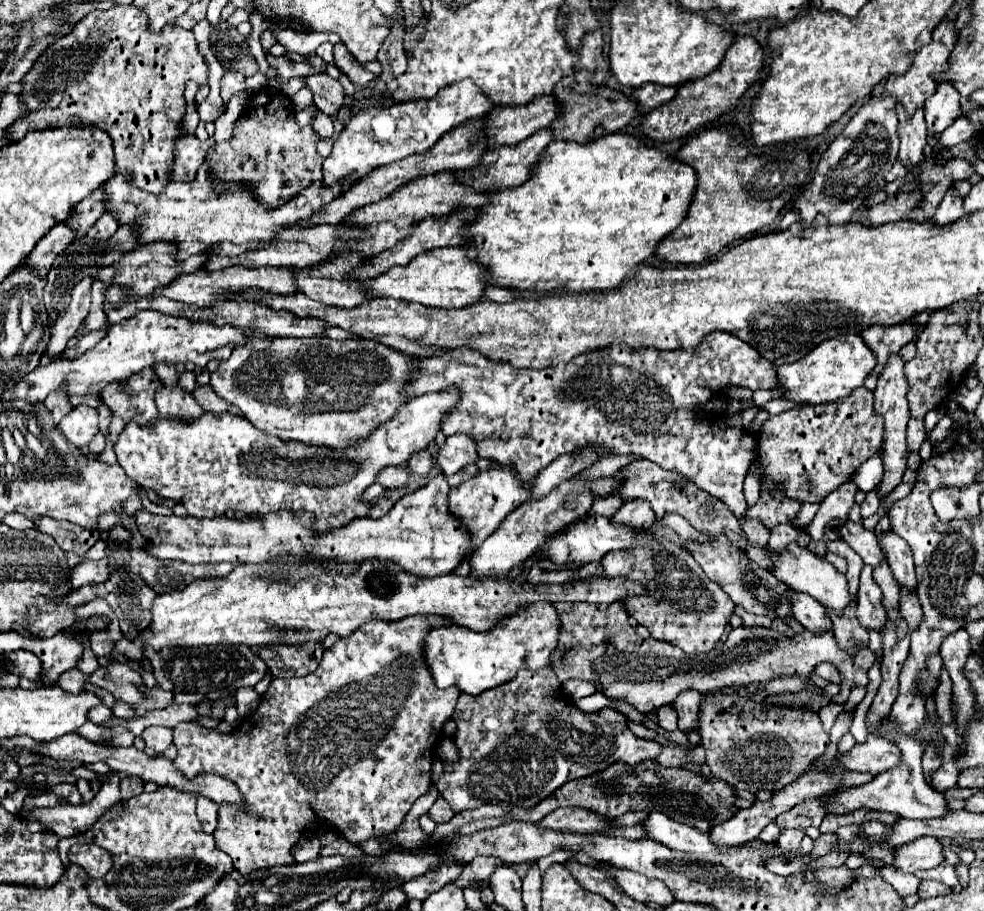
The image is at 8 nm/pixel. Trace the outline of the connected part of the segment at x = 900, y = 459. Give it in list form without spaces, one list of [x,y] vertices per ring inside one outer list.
[[[892,354],[886,362],[886,366],[882,368],[880,376],[878,376],[878,386],[874,390],[874,408],[878,414],[884,416],[884,444],[882,444],[882,462],[884,462],[884,478],[880,482],[880,492],[882,496],[886,496],[888,492],[892,492],[898,482],[902,480],[902,474],[906,472],[906,424],[910,420],[910,412],[908,412],[908,400],[906,394],[910,390],[910,384],[904,376],[904,360],[900,354]]]

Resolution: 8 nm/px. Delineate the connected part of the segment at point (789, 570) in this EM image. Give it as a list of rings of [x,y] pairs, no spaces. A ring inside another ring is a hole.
[[[730,532],[730,540],[732,540],[732,544],[736,544],[738,548],[744,548],[744,550],[748,552],[748,556],[750,556],[756,564],[762,564],[764,568],[768,568],[770,572],[774,572],[774,576],[776,576],[780,582],[792,586],[792,588],[798,590],[798,592],[810,594],[810,596],[816,598],[820,604],[824,604],[824,606],[828,606],[828,608],[832,608],[832,610],[836,610],[836,612],[842,612],[842,610],[846,608],[846,602],[850,600],[850,596],[848,596],[848,586],[846,586],[844,574],[840,574],[828,560],[818,558],[816,554],[812,554],[808,548],[798,548],[798,544],[792,544],[792,548],[786,548],[786,552],[782,552],[782,554],[778,554],[778,556],[776,556],[776,554],[774,554],[774,556],[766,556],[766,548],[760,548],[760,550],[758,550],[758,548],[750,546],[748,540],[738,540],[738,538],[734,538],[732,532]]]

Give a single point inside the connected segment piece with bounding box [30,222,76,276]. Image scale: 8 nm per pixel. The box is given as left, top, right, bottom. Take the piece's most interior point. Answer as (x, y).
(61, 235)

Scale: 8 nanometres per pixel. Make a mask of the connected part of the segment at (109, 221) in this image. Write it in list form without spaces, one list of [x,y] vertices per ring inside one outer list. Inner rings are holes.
[[[104,212],[104,214],[100,216],[100,220],[88,230],[88,236],[90,236],[90,238],[98,238],[98,240],[106,240],[106,238],[110,238],[116,230],[118,230],[118,220],[116,220],[116,216],[114,216],[112,212]]]

